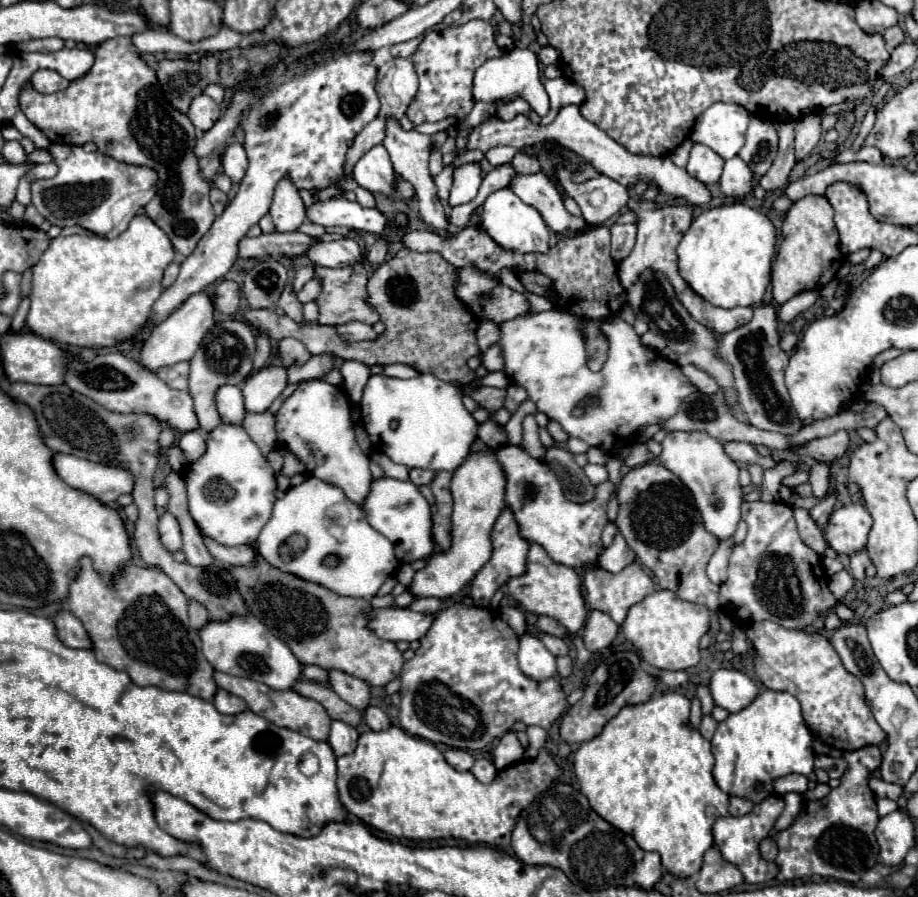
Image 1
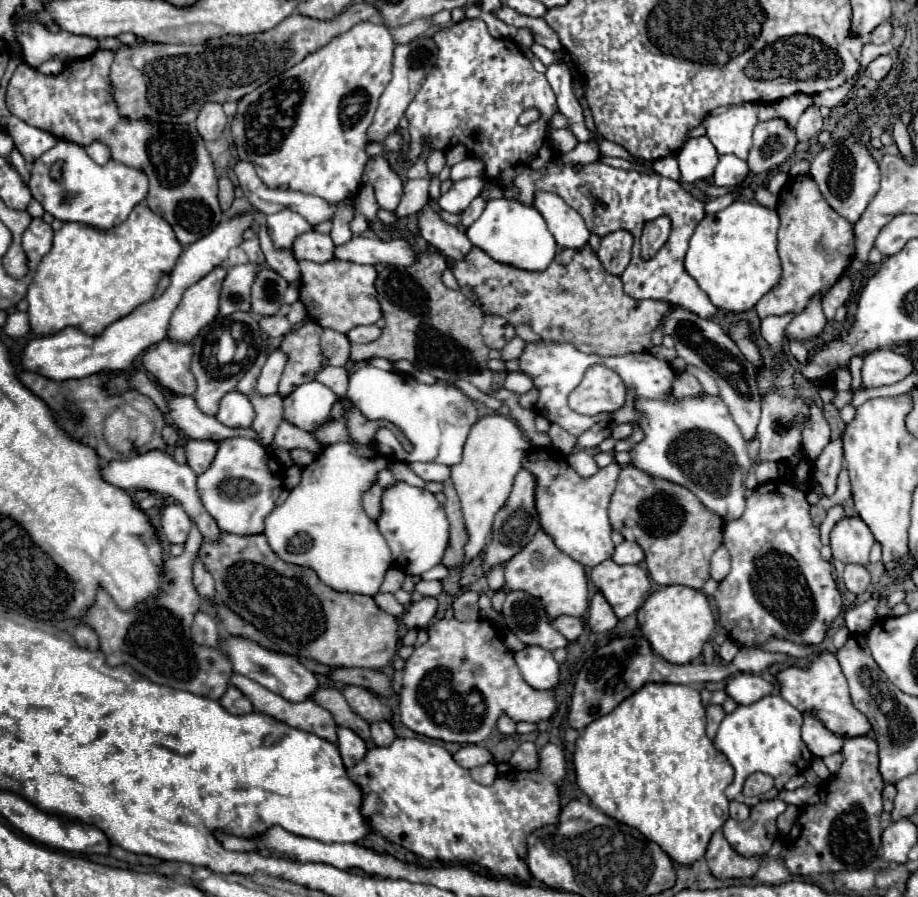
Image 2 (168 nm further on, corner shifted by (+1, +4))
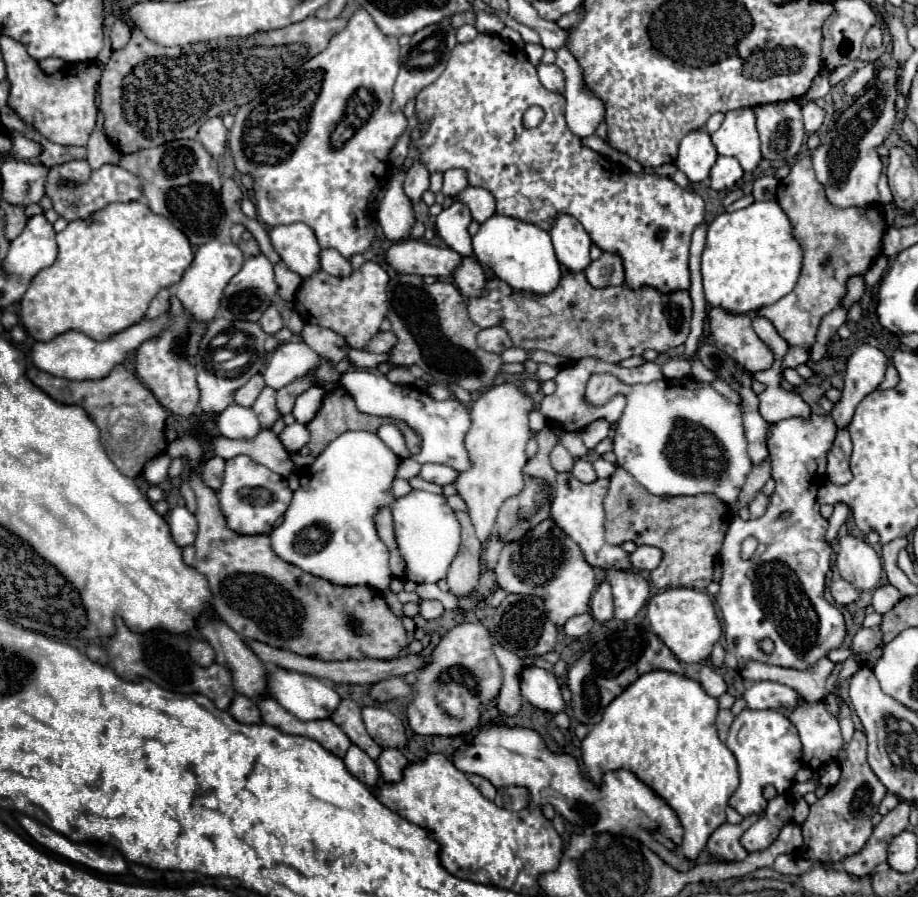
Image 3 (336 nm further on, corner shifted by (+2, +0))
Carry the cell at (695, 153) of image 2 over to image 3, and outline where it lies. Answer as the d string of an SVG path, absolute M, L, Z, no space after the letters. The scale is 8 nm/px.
M699 128L689 132L681 140L675 164L683 174L687 174L691 182L701 182L709 176L715 160L717 160L717 150L713 148L711 136L703 128Z

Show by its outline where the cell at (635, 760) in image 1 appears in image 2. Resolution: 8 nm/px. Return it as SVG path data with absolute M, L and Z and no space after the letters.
M646 684L628 696L614 712L588 724L574 752L574 770L580 790L606 816L638 828L654 840L676 864L690 866L708 848L710 836L728 820L724 788L732 782L734 770L706 736L706 712L698 690L682 684Z

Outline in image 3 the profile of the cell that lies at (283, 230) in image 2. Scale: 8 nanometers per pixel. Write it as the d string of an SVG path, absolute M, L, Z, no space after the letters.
M289 224L269 230L275 252L281 256L285 266L301 278L313 276L321 270L319 244L313 230L307 224Z

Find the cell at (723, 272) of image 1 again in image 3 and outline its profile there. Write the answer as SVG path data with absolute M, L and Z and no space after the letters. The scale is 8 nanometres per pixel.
M775 200L753 202L743 210L723 212L711 222L707 230L707 244L701 258L705 300L709 306L719 306L733 314L747 314L759 310L763 306L777 302L795 288L797 278L801 274L801 266L803 266L801 242L793 236L793 224L789 216L785 216L783 208Z

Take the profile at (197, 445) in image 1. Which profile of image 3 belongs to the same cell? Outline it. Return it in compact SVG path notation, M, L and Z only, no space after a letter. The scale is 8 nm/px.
M213 456L211 460L207 460L201 466L201 476L205 480L205 484L213 490L219 490L223 484L223 472L225 472L225 460L219 456Z

